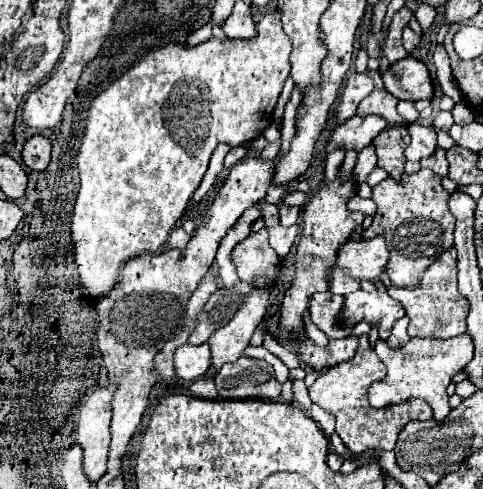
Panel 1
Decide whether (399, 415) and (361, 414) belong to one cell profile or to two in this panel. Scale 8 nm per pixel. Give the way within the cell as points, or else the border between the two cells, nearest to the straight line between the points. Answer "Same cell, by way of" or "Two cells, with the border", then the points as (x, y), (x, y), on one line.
Same cell, by way of (382, 427)

